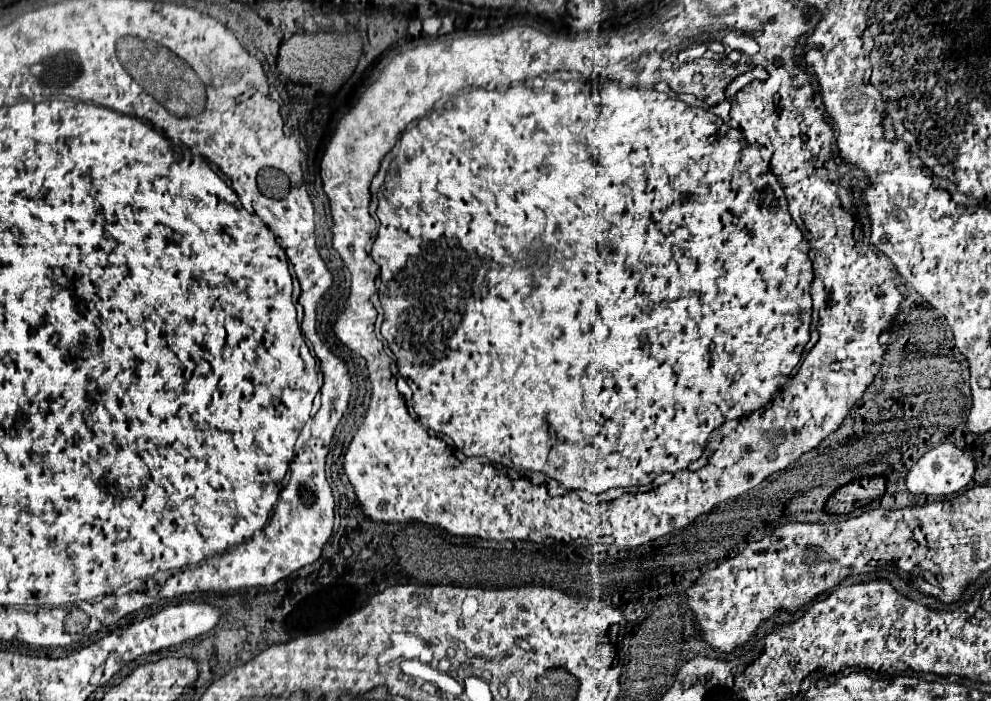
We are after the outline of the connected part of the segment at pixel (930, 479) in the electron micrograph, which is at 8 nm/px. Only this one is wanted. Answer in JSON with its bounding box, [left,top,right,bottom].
[905,442,975,496]

